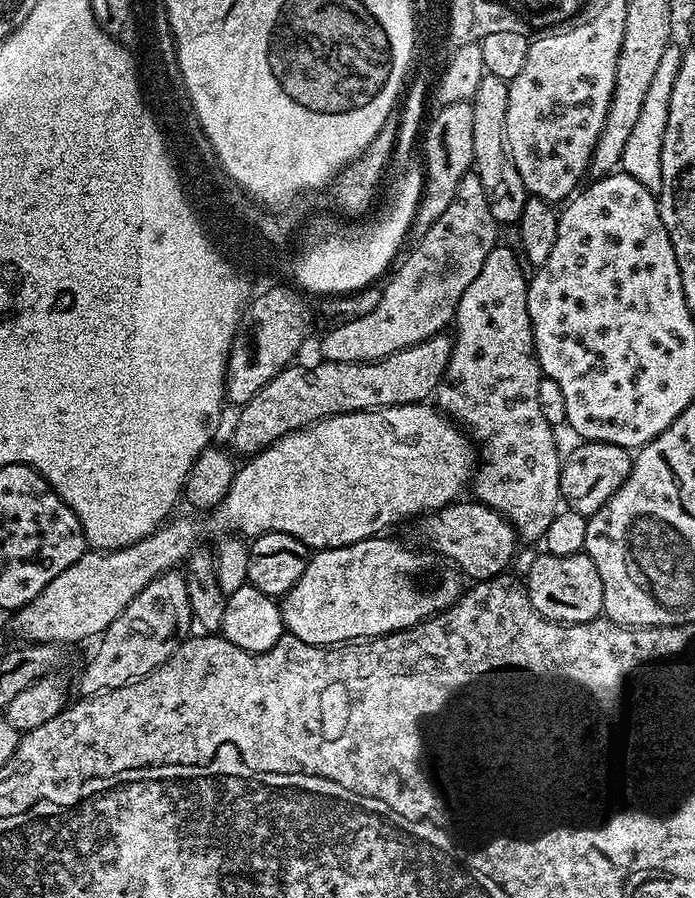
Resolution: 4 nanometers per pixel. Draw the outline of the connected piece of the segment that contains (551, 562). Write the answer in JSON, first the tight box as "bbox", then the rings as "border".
{"bbox":[526,551,604,624],"border":[[[585,551],[569,556],[540,554],[528,568],[526,587],[536,613],[556,624],[585,624],[597,619],[604,611],[602,578],[598,578],[598,566],[594,566]]]}

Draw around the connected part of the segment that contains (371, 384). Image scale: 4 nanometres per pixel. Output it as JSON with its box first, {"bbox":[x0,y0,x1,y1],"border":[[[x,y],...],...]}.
{"bbox":[232,334,452,458],"border":[[[441,334],[365,364],[324,360],[313,368],[286,367],[239,409],[240,417],[232,432],[232,444],[241,452],[241,457],[251,458],[288,433],[309,428],[327,416],[337,416],[343,412],[371,412],[373,408],[389,408],[399,404],[425,403],[444,379],[452,342],[451,335]]]}

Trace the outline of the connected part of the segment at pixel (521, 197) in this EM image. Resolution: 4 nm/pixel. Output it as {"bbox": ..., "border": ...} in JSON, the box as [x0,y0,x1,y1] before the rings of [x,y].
{"bbox":[470,74,530,226],"border":[[[487,74],[478,82],[478,90],[474,91],[470,101],[474,110],[474,175],[482,182],[482,190],[486,190],[486,206],[490,206],[490,214],[494,214],[496,223],[500,226],[515,225],[519,221],[522,206],[526,206],[530,195],[512,164],[512,157],[504,142],[506,102],[510,102],[508,81]]]}

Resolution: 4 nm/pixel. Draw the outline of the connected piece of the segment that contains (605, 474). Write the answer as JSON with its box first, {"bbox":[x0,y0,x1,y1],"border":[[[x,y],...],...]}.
{"bbox":[560,440,633,516],"border":[[[589,440],[577,443],[572,453],[563,457],[560,466],[560,494],[569,509],[583,516],[593,516],[626,482],[632,469],[633,453],[622,446]]]}

